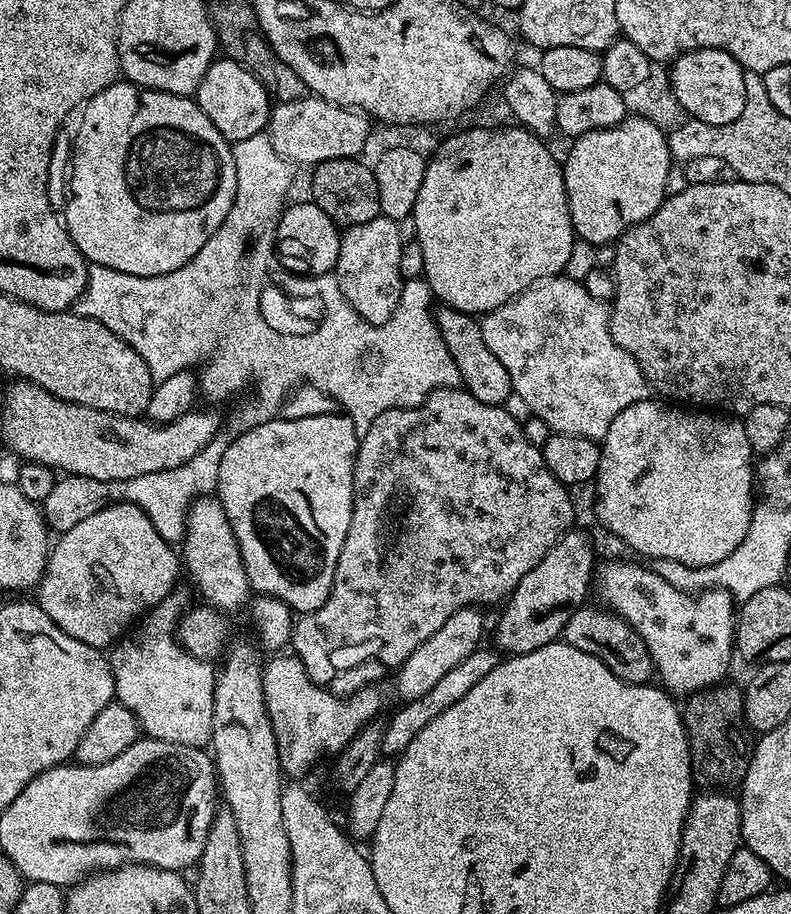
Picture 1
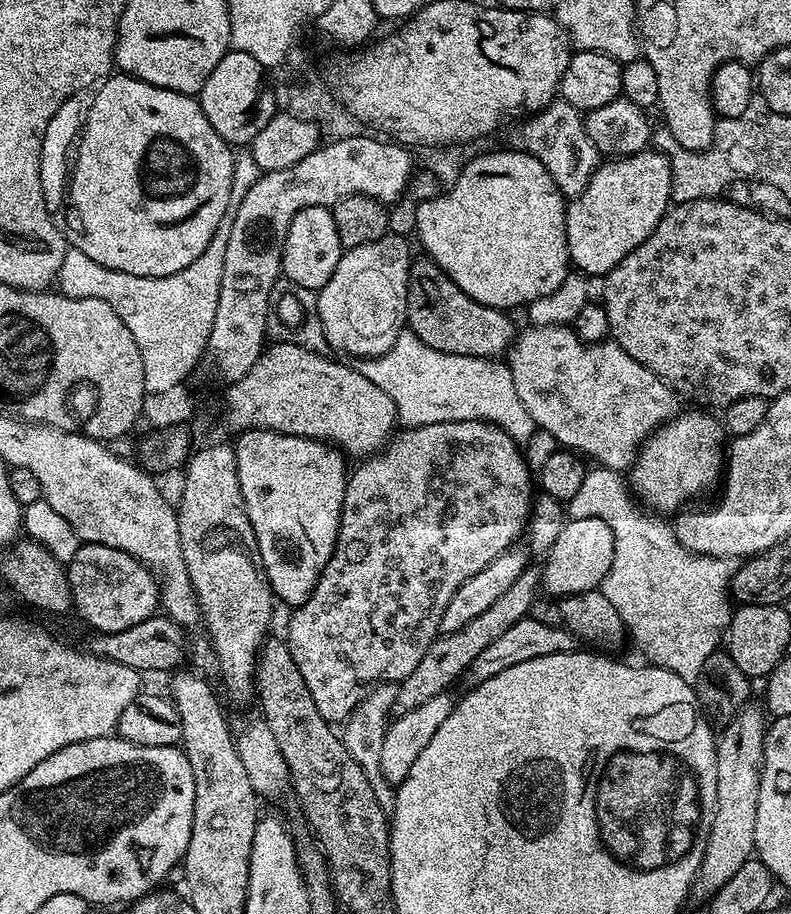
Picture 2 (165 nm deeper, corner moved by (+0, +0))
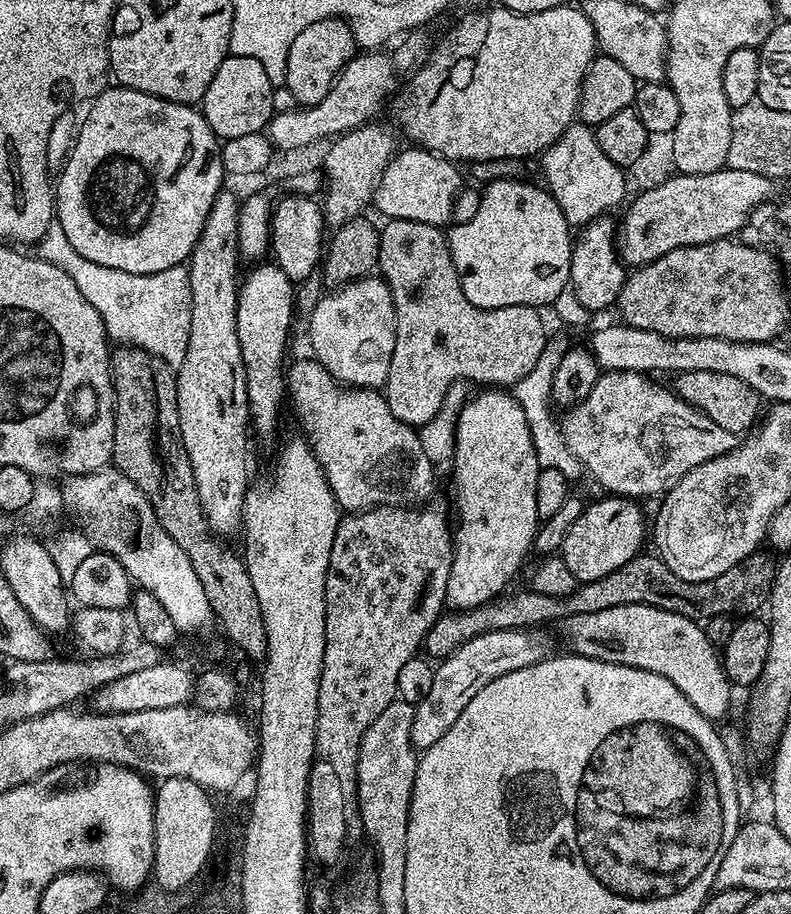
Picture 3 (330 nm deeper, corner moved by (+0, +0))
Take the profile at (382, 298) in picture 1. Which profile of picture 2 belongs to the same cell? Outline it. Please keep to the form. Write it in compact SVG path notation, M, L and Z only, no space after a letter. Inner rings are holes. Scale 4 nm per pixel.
M389 234L374 242L366 242L362 246L347 249L338 262L338 270L330 274L330 282L322 286L316 300L315 315L319 321L319 331L324 340L332 348L345 352L348 356L373 358L386 354L401 331L406 328L408 319L408 269L410 255L408 244L403 235Z

